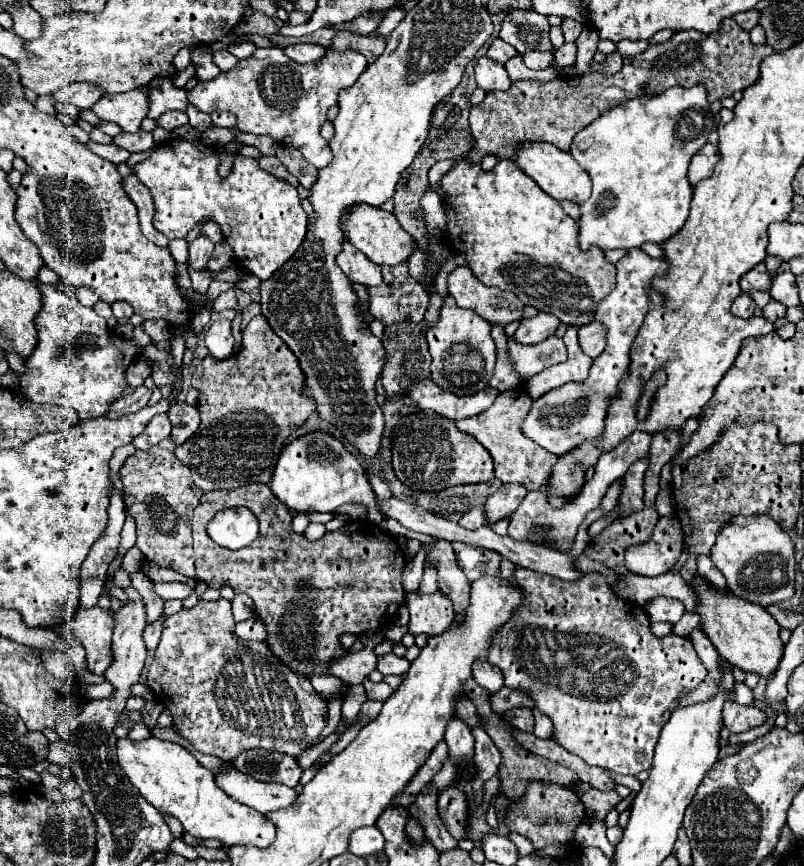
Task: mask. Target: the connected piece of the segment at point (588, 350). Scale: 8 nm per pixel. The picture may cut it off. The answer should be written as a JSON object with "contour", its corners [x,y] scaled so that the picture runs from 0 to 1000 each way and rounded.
{"contour":[[[743,370],[723,376],[720,379],[720,397],[728,409],[733,409],[735,413],[743,413],[752,402],[752,379]]]}

